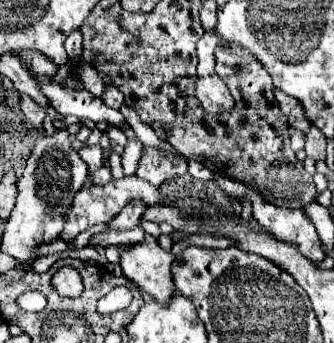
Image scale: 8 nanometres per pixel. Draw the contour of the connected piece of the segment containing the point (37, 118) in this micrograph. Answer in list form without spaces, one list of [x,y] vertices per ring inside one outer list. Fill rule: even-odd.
[[[20,94],[20,104],[22,104],[22,112],[26,114],[26,118],[36,126],[40,128],[42,126],[42,120],[46,116],[46,112],[42,110],[42,106],[38,106],[28,94]]]

